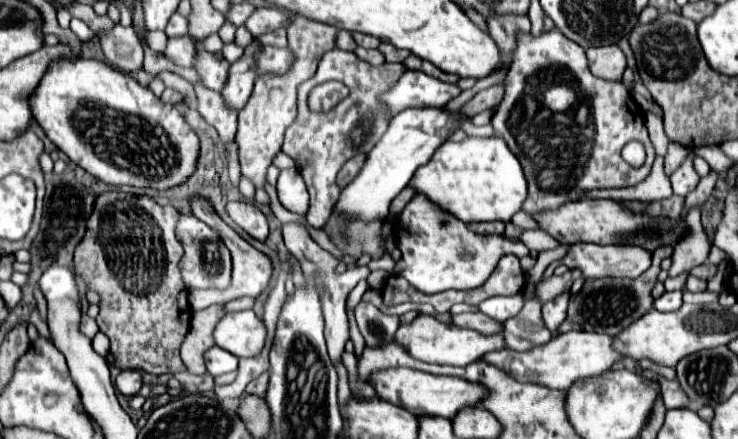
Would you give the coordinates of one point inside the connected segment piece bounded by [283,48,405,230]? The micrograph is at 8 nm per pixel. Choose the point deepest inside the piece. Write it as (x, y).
(319, 142)

